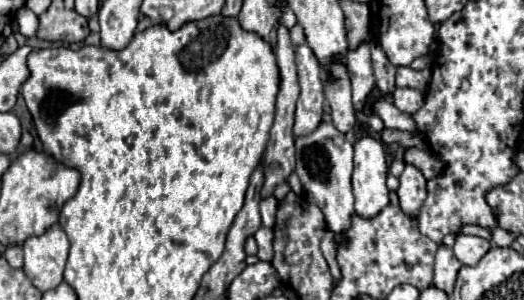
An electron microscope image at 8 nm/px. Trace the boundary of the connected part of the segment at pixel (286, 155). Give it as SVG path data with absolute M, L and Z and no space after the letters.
M279 20L279 40L277 40L277 66L281 74L281 84L279 84L279 96L277 96L277 112L275 112L275 122L271 128L271 138L263 156L265 164L265 184L261 190L261 196L271 196L277 184L283 184L287 176L295 170L295 136L293 136L293 122L295 122L295 102L299 98L299 82L297 82L297 68L295 68L295 48L289 38L289 30L285 28L283 20Z

